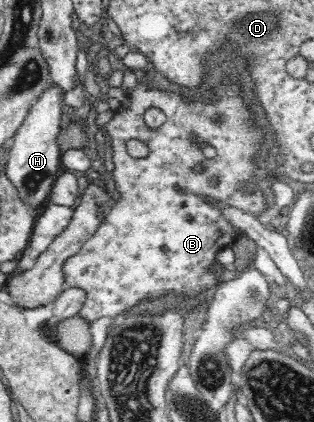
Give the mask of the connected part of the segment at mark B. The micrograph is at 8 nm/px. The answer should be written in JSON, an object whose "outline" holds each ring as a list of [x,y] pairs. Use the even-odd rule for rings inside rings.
{"outline":[[[229,78],[229,82],[225,84],[225,86],[219,86],[219,88],[215,88],[216,94],[212,95],[211,99],[214,102],[210,104],[201,102],[199,100],[183,100],[176,94],[167,94],[167,92],[162,91],[149,91],[145,85],[139,84],[137,88],[131,93],[131,97],[129,97],[131,101],[131,105],[127,110],[123,111],[120,109],[118,105],[115,104],[115,116],[112,118],[110,122],[107,122],[106,129],[111,136],[111,144],[113,146],[113,162],[114,169],[112,170],[113,176],[115,178],[115,184],[117,185],[117,189],[120,193],[120,198],[117,200],[117,206],[113,206],[113,210],[109,210],[109,216],[107,216],[107,222],[95,232],[95,236],[91,238],[86,244],[85,247],[81,248],[79,254],[77,256],[71,258],[71,260],[67,260],[65,262],[65,273],[67,273],[67,286],[77,285],[79,287],[83,287],[85,291],[87,291],[87,302],[83,304],[83,308],[81,308],[78,313],[81,317],[86,318],[88,321],[93,322],[97,319],[103,317],[115,317],[119,316],[119,314],[124,314],[125,310],[131,308],[135,304],[141,302],[141,300],[145,298],[155,298],[155,296],[159,296],[159,294],[175,294],[175,296],[179,296],[179,294],[185,294],[186,297],[190,298],[195,294],[199,294],[199,292],[203,292],[205,288],[207,289],[213,284],[217,278],[219,278],[219,263],[217,261],[216,254],[221,251],[223,248],[227,246],[227,244],[231,244],[233,240],[235,240],[235,236],[237,236],[237,230],[233,228],[231,225],[227,224],[224,221],[224,218],[216,211],[213,210],[210,206],[207,206],[204,202],[201,202],[196,197],[197,193],[207,194],[209,196],[213,196],[215,198],[223,199],[223,201],[241,209],[245,209],[247,211],[251,211],[253,213],[263,212],[265,210],[265,196],[261,193],[260,190],[254,191],[251,194],[247,194],[247,189],[242,189],[247,180],[250,177],[253,177],[255,173],[254,166],[254,156],[255,149],[258,149],[258,141],[262,141],[261,131],[258,130],[257,126],[250,126],[250,116],[247,115],[246,105],[242,102],[240,96],[242,94],[242,90],[239,89],[239,80],[235,78]],[[149,108],[159,108],[163,114],[165,114],[165,120],[163,120],[163,124],[161,124],[158,128],[151,129],[145,125],[144,114],[146,110]],[[130,138],[138,138],[143,140],[150,148],[150,154],[145,159],[134,159],[127,153],[125,149],[125,142]],[[205,148],[214,148],[218,152],[218,157],[213,161],[209,161],[209,170],[203,174],[203,176],[194,176],[190,171],[190,166],[193,163],[196,163],[199,160],[207,160],[205,159],[203,150]],[[174,186],[183,186],[191,189],[191,194],[187,194],[187,196],[183,196],[178,192],[173,190]]]}

